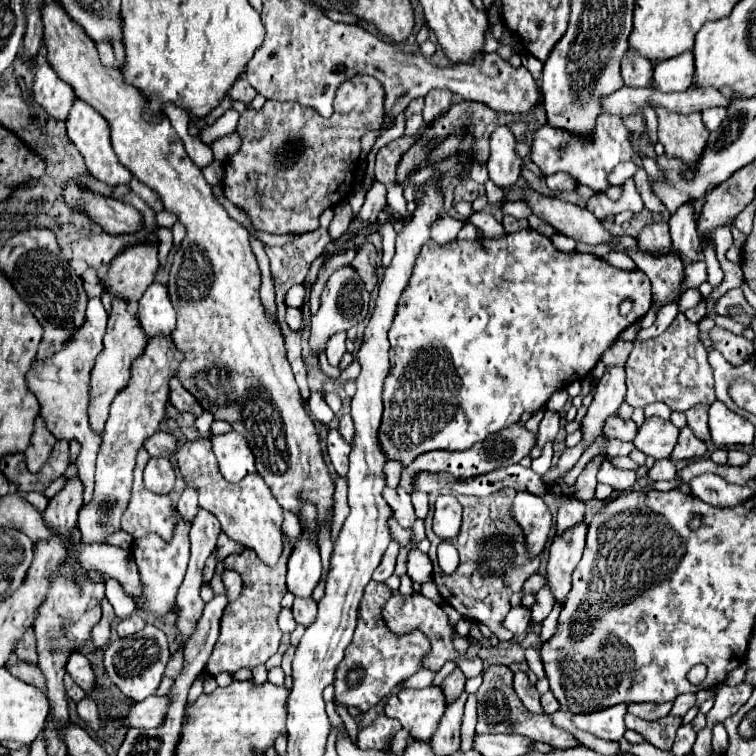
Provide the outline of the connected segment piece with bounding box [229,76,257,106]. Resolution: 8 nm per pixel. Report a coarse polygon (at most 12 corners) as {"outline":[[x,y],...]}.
{"outline":[[241,76],[229,90],[231,100],[241,100],[249,106],[257,96],[255,88]]}

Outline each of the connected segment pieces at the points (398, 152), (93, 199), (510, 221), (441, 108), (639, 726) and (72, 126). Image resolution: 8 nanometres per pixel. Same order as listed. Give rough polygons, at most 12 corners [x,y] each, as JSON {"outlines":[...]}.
{"outlines":[[[413,136],[383,146],[375,156],[375,182],[389,186],[403,152],[421,138]],[[69,184],[67,204],[109,234],[137,234],[143,216],[129,204]],[[503,216],[501,224],[507,234],[527,228],[527,220]],[[431,90],[425,96],[425,126],[447,112],[453,94],[447,90]],[[625,716],[627,728],[659,750],[671,750],[681,716],[655,722]],[[75,100],[67,136],[93,178],[121,186],[133,174],[117,160],[107,120]]]}

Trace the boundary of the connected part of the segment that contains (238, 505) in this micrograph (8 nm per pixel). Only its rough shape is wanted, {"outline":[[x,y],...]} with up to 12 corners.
{"outline":[[209,438],[173,458],[199,508],[231,540],[277,564],[283,508],[253,472],[237,484]]}

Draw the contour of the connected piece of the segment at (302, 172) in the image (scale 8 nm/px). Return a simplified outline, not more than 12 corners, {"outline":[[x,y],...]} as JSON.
{"outline":[[339,86],[331,118],[267,100],[237,124],[227,200],[303,234],[349,198],[383,86]]}

